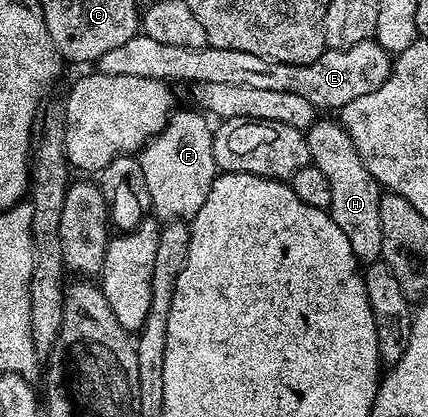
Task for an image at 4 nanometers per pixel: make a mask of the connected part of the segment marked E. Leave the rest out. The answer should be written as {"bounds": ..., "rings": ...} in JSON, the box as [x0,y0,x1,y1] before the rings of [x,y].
{"bounds":[95,31,391,111],"rings":[[[140,31],[127,43],[112,48],[95,62],[96,72],[107,75],[139,75],[139,79],[159,79],[166,83],[187,81],[190,86],[229,83],[259,87],[260,90],[291,91],[292,94],[303,95],[317,111],[340,111],[344,105],[351,103],[351,99],[359,99],[359,95],[368,95],[375,91],[375,87],[383,87],[389,78],[390,68],[391,54],[375,39],[356,43],[346,49],[326,48],[315,63],[292,65],[259,59],[259,55],[251,55],[248,51],[231,51],[210,44],[203,49],[171,47],[167,43],[158,43]]]}

